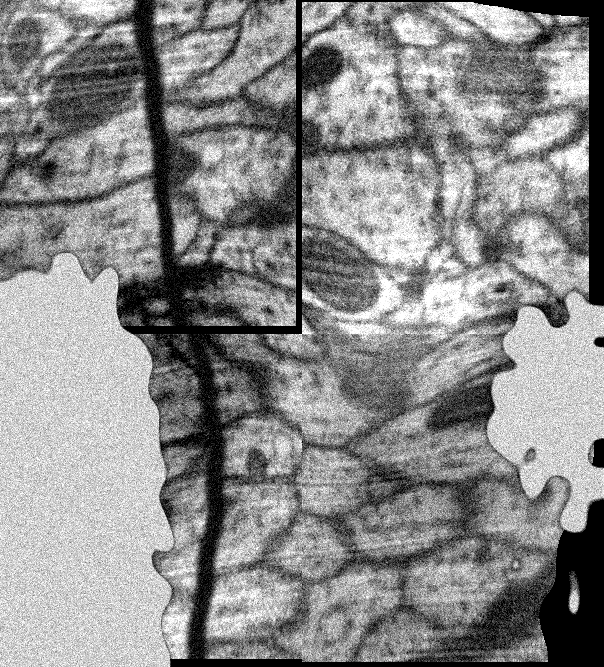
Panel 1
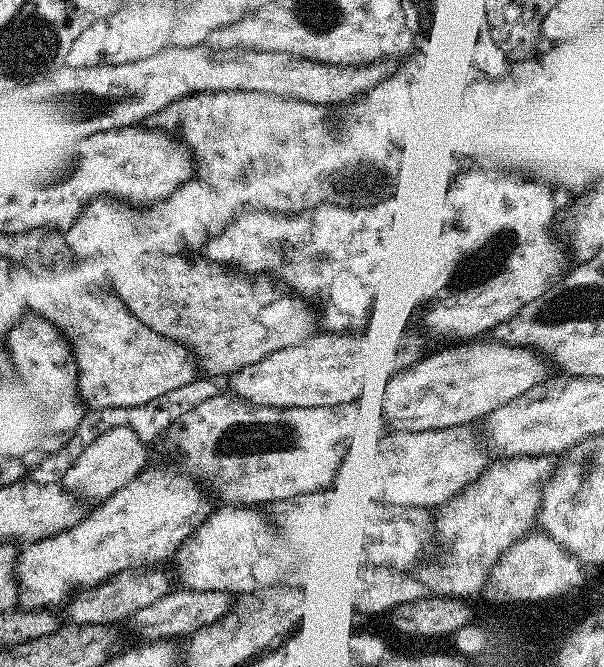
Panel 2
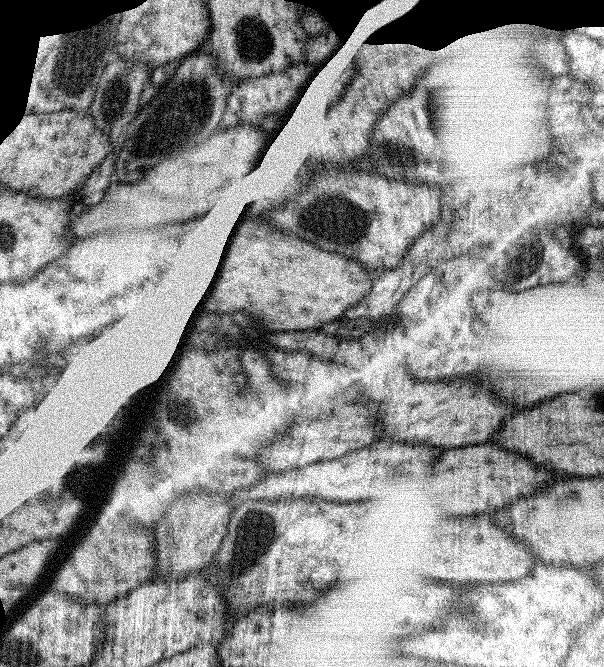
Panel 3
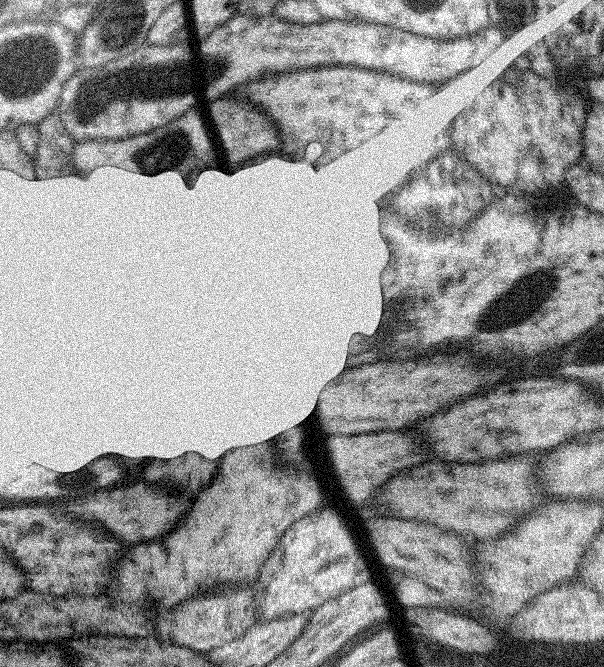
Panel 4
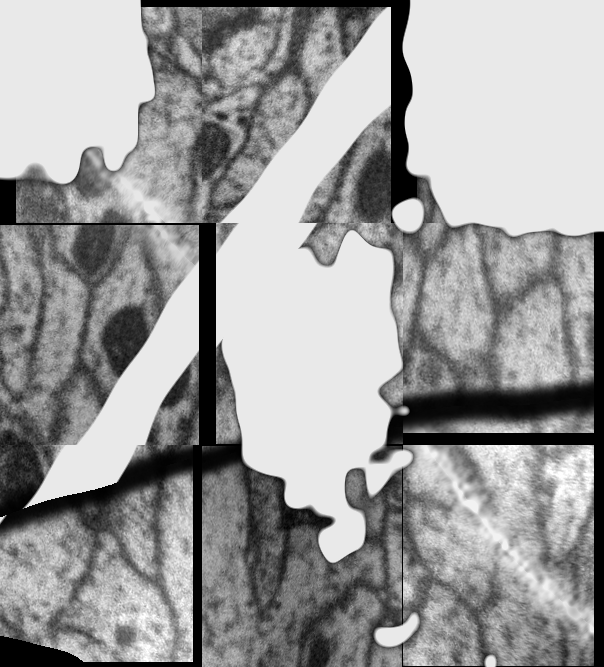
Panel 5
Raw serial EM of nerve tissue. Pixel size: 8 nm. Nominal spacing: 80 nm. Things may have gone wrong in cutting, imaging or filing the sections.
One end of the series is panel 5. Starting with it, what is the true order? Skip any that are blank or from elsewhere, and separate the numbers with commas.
5, 3, 1, 2, 4

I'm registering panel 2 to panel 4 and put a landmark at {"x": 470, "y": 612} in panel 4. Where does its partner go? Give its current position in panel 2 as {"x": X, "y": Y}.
{"x": 458, "y": 589}

